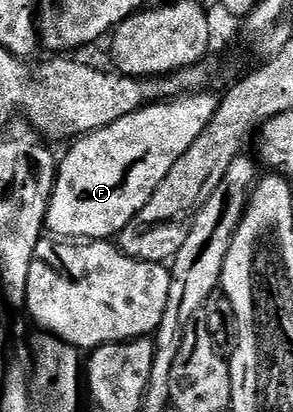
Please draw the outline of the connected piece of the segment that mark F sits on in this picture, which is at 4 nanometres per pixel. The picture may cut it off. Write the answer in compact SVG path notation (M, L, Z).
M213 93L183 95L179 99L171 99L164 103L154 103L140 107L127 117L119 117L111 125L80 136L60 160L57 168L57 180L53 186L53 196L49 198L49 212L45 218L46 228L54 236L74 241L109 241L120 236L122 229L151 201L151 193L159 189L159 181L171 173L171 165L191 149L195 137L207 129L211 117L215 113L219 99Z

